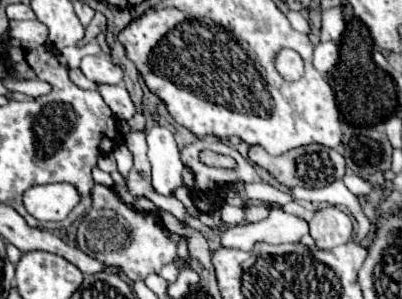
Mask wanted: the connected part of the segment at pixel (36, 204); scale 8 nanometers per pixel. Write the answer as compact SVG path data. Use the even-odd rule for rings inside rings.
M68 183L36 185L24 193L26 211L38 221L62 221L78 201L78 191Z

